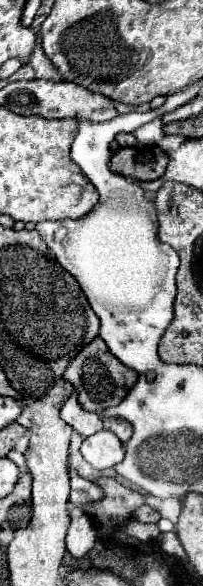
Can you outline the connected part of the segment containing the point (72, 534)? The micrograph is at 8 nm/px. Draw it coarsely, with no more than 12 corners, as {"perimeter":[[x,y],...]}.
{"perimeter":[[70,506],[66,548],[74,558],[90,552],[98,530],[92,519]]}

